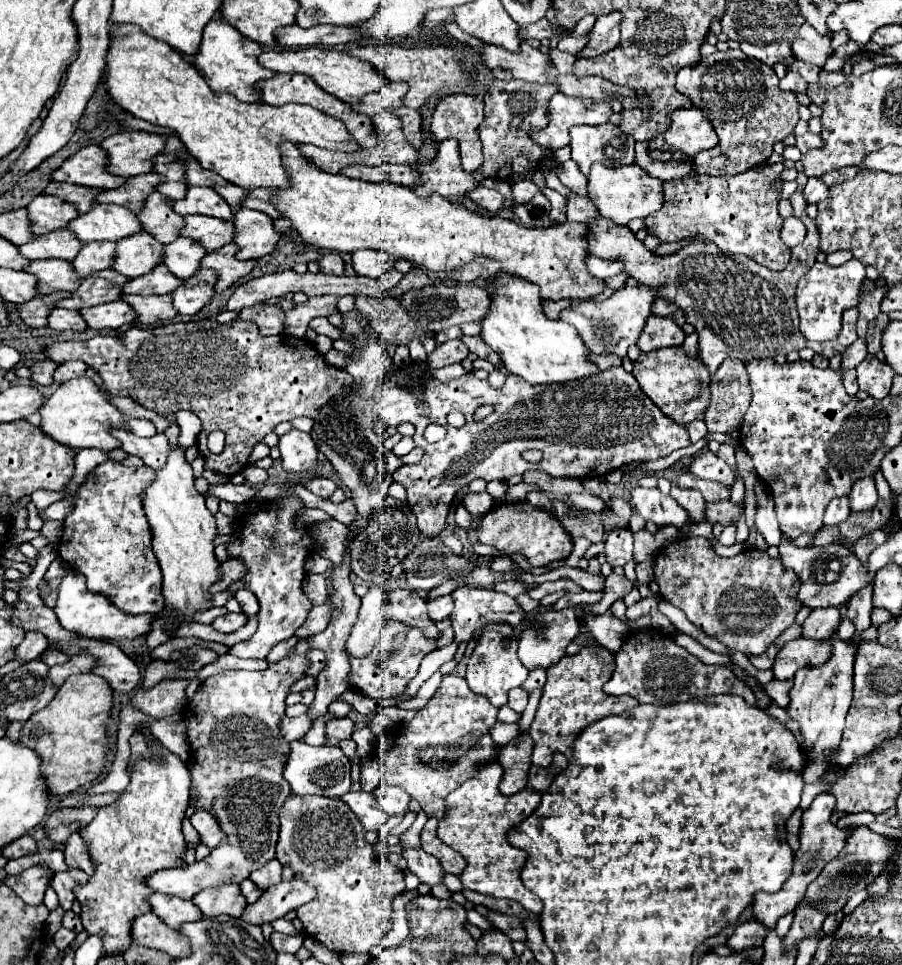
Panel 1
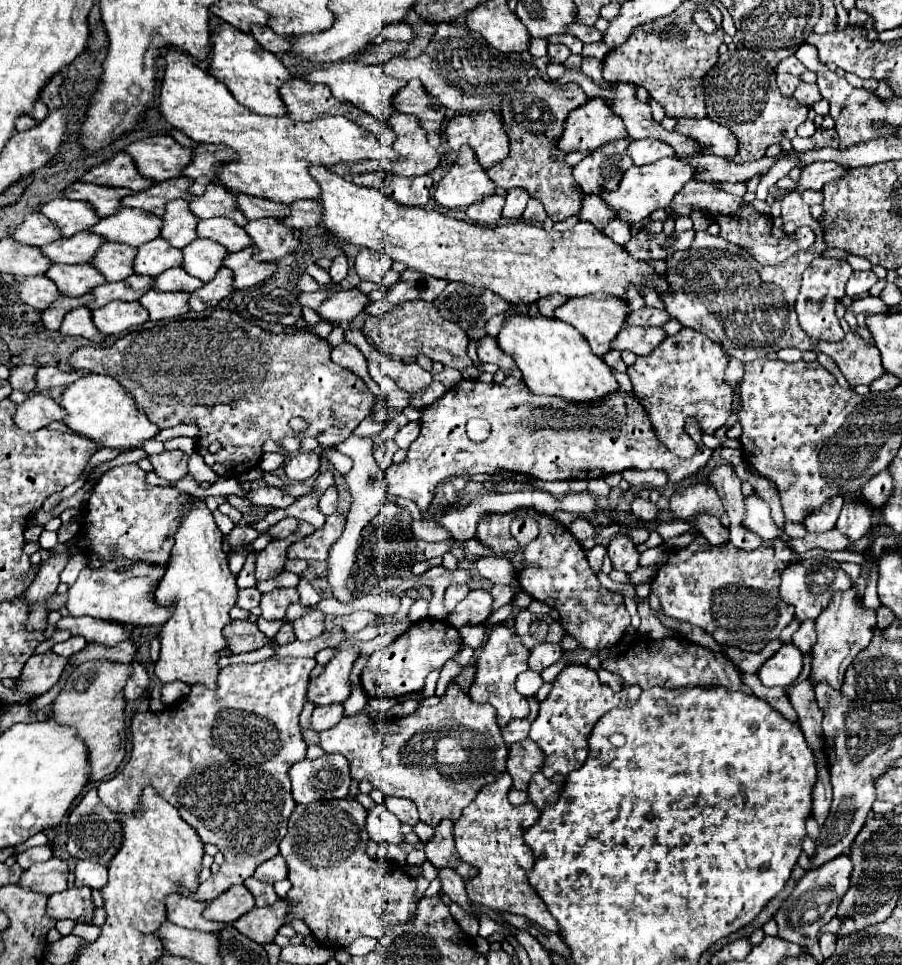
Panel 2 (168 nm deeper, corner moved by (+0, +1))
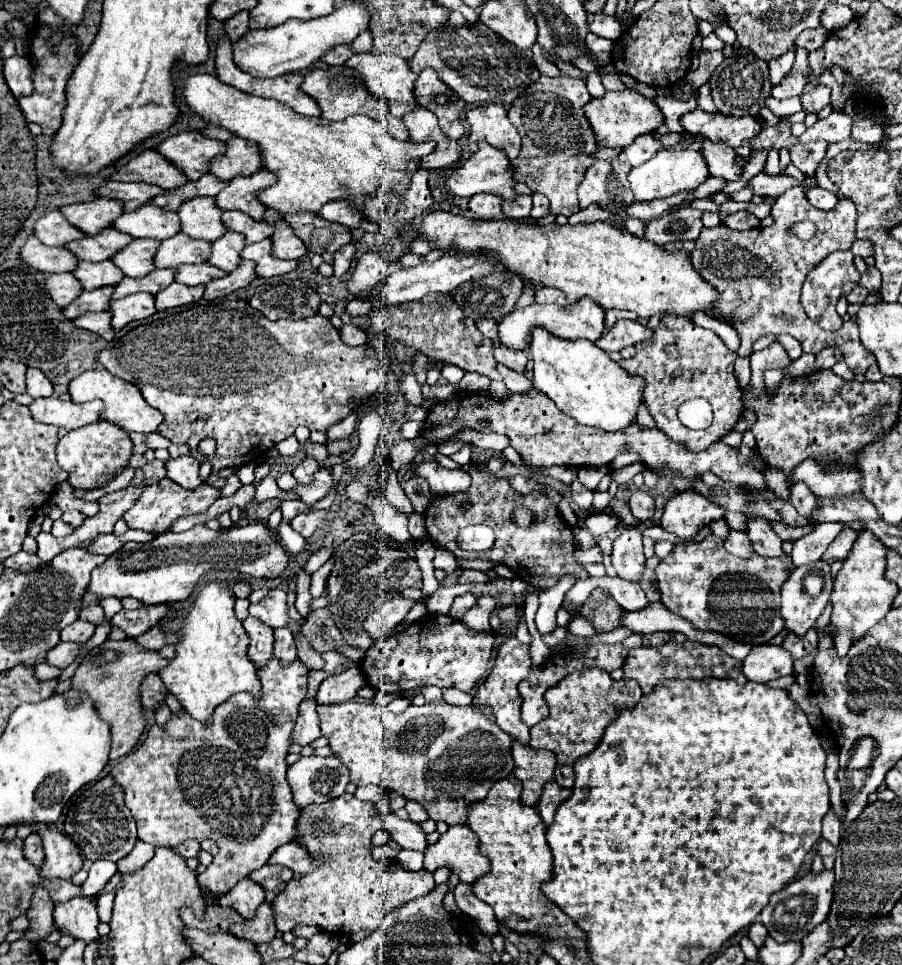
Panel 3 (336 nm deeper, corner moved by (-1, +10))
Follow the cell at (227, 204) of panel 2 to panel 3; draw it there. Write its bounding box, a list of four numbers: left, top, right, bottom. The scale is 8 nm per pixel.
[215,169,275,221]

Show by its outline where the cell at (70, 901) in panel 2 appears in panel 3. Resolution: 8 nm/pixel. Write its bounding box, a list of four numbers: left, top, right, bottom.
[53,897,99,943]

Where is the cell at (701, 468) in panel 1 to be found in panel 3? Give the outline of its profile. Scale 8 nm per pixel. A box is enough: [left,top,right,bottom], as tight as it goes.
[747,515,783,557]

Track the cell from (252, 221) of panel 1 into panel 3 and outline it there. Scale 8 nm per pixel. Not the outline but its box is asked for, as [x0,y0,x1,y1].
[263,217,307,259]

